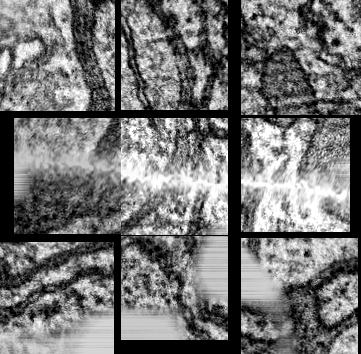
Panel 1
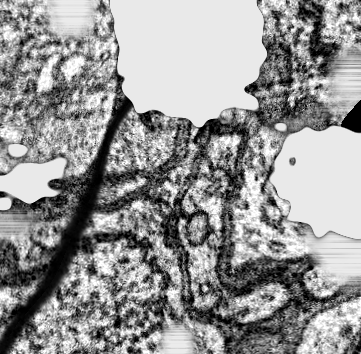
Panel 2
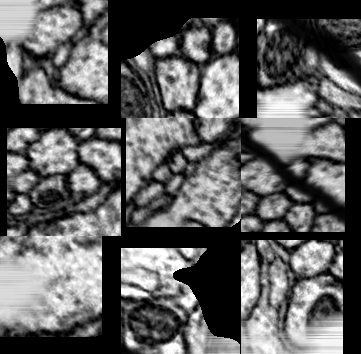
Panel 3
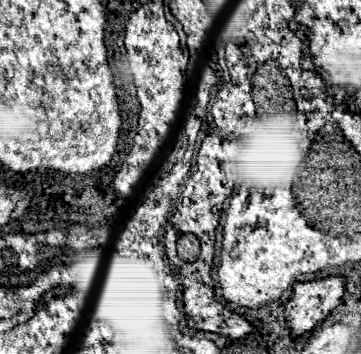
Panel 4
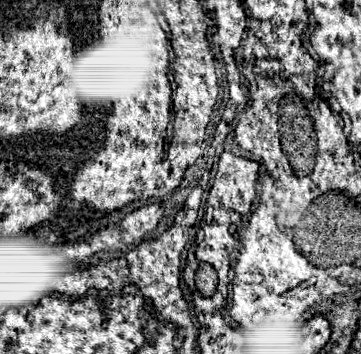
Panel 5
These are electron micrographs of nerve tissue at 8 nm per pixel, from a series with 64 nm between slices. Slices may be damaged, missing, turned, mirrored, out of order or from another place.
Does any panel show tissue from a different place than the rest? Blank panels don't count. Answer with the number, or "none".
3

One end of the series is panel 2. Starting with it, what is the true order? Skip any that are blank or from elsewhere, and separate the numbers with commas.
2, 1, 4, 5

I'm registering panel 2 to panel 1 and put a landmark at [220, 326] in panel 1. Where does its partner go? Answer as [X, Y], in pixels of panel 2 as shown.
[202, 330]

